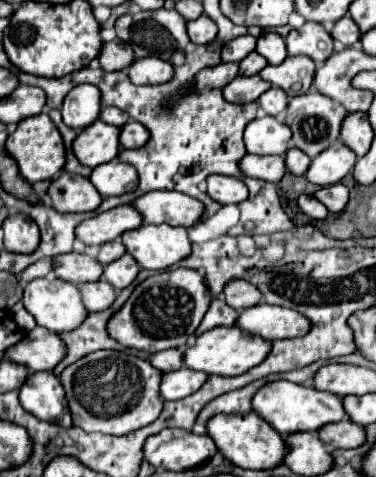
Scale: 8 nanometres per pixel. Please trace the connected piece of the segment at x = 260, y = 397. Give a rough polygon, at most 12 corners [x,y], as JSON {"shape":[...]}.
{"shape":[[288,380],[264,384],[252,410],[282,436],[346,418],[340,396]]}

